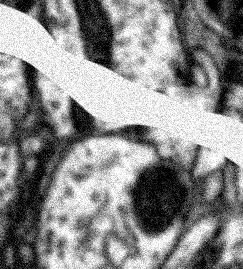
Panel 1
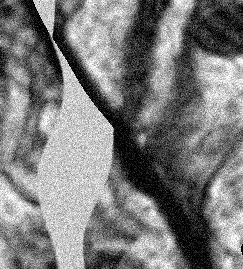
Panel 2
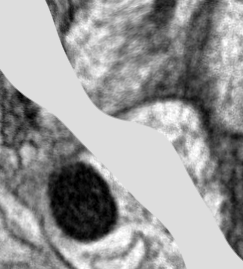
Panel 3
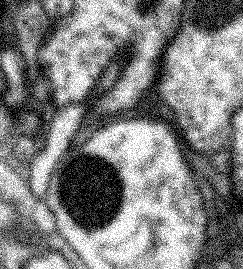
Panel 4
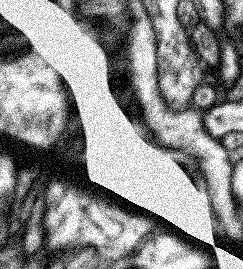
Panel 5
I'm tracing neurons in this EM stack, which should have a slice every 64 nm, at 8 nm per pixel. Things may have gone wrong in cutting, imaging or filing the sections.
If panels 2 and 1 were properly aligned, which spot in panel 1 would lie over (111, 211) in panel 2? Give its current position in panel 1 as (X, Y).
(183, 253)

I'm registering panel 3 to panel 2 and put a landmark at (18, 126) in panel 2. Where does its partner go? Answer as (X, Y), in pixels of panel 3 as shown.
(0, 161)

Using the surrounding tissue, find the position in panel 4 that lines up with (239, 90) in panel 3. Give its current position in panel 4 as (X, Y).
(215, 115)

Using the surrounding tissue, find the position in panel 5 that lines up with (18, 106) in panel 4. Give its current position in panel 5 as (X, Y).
(236, 106)

